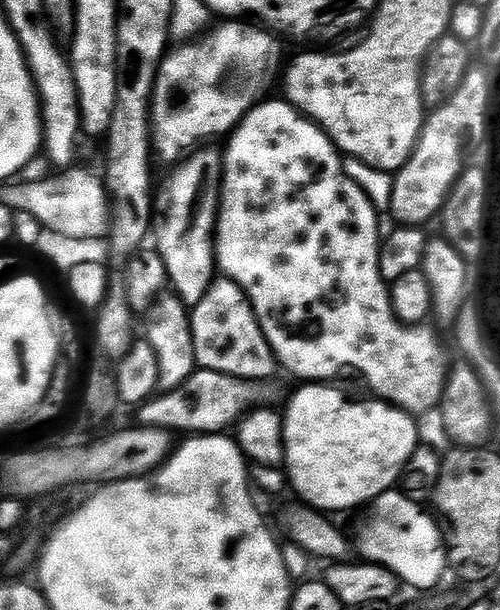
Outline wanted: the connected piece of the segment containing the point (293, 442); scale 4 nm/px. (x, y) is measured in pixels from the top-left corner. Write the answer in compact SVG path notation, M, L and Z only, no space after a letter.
M305 385L283 411L285 424L285 462L287 479L308 506L322 512L349 511L352 507L364 508L383 494L398 486L407 461L417 452L418 420L408 411L384 401L352 403L333 385Z

